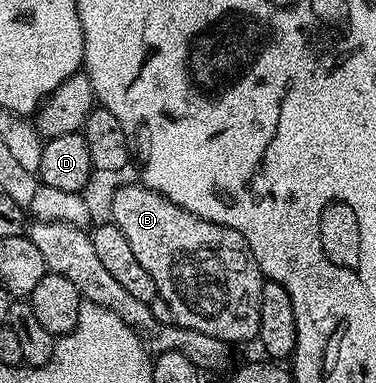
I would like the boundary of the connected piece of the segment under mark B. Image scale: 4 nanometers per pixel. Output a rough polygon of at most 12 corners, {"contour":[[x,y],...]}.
{"contour":[[124,184],[111,219],[175,323],[239,346],[265,277],[242,234]]}

